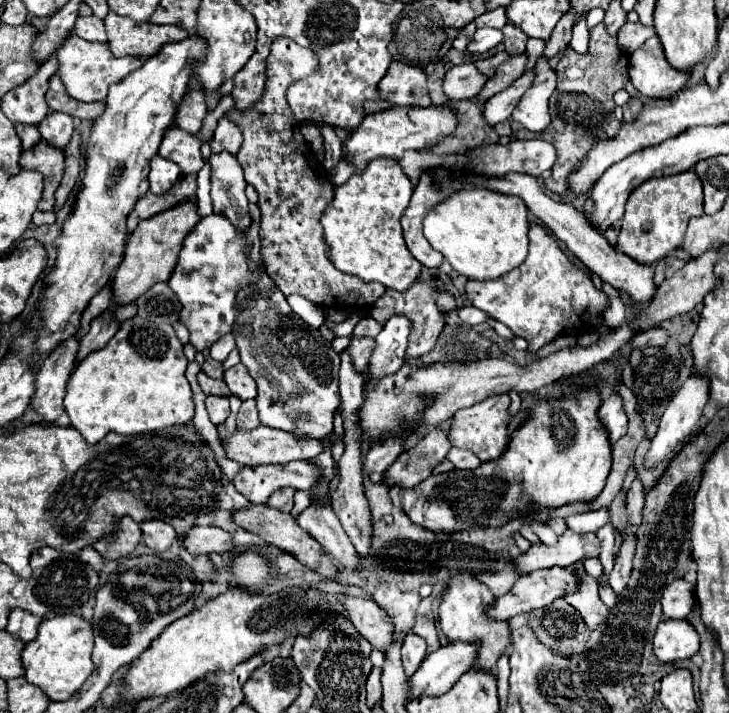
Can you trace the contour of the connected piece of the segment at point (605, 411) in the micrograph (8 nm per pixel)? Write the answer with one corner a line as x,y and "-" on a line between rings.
613,393
609,401
603,401
599,409
599,419
607,427
611,443
615,443
619,437
627,433
627,415
623,411
623,401
617,393

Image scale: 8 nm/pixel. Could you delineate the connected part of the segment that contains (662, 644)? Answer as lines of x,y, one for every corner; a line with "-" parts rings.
661,621
653,637
653,653
661,663
689,659
699,651
699,637
695,629
683,621

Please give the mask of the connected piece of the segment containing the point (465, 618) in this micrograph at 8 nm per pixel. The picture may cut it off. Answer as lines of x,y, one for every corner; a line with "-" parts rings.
457,573
451,575
445,587
445,593
441,595
439,605
439,623
443,633
449,637
449,641
465,641
473,643
479,641
479,653
477,663
473,667
481,671
495,671
497,659
503,651
509,651
509,623
505,621
493,621
487,617
485,609
493,603
493,593
487,585
483,585
479,579
475,579
471,573

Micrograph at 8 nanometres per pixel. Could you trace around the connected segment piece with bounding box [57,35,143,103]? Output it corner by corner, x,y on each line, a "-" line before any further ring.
69,35
65,45
61,45
61,49
57,51
57,61
59,61
57,75
61,77
67,95
85,103
105,101
109,85
119,83
125,75
143,65
143,61
137,57
119,57
119,59
113,57
109,53
107,43
87,43
85,39
79,39
75,35

